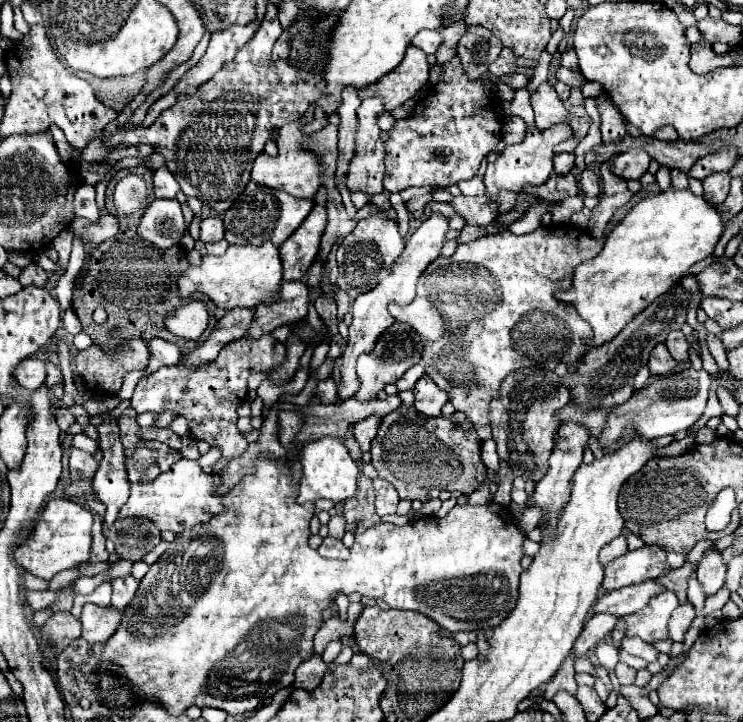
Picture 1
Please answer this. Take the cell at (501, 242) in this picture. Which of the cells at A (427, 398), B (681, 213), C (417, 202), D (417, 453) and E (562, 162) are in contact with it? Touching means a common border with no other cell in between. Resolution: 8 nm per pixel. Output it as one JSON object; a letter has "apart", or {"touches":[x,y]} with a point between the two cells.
{"A":{"touches":[437,386]},"B":{"touches":[572,287]},"C":"apart","D":{"touches":[474,428]},"E":"apart"}

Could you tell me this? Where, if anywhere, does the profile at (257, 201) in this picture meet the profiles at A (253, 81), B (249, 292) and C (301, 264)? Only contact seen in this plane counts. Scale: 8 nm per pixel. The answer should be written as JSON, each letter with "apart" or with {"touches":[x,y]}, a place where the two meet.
{"A":{"touches":[236,199]},"B":{"touches":[256,244]},"C":{"touches":[301,222]}}

